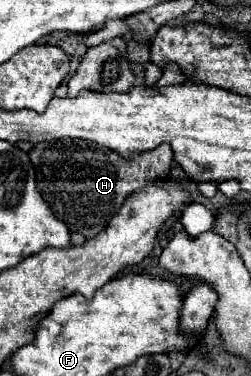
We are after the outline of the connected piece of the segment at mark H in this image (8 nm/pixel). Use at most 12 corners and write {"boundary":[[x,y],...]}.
{"boundary":[[81,140],[29,152],[37,188],[95,238],[121,204],[169,178],[169,144],[123,160]]}

